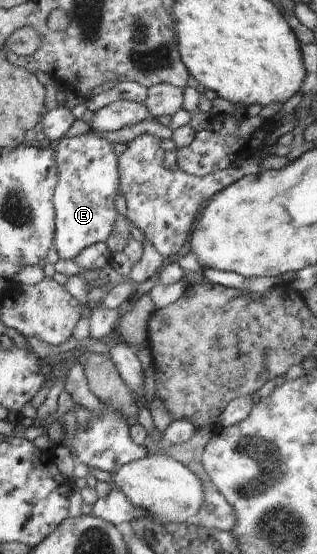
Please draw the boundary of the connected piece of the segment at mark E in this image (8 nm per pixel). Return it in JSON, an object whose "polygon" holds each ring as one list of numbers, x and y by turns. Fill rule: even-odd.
{"polygon":[[89,131,74,138,61,138,57,143,51,145,58,167,58,185,52,200,56,213,54,248,60,259,75,260,91,244,106,243,111,233,118,214,113,204,113,198,119,191,118,157,113,153,113,146,113,143,105,141,100,133,95,133,95,131]]}

